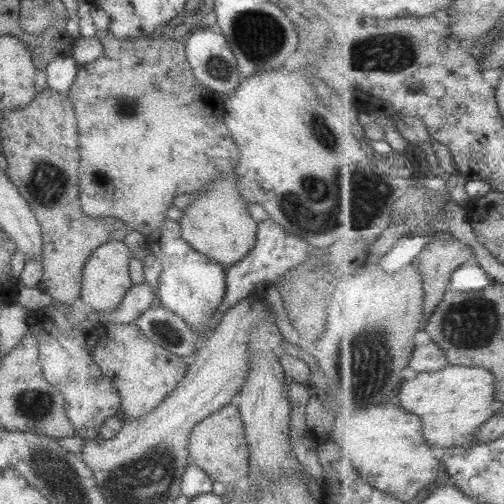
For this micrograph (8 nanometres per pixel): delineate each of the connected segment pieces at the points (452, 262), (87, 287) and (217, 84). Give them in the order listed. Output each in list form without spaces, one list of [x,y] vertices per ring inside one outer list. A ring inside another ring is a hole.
[[[444,236],[431,241],[421,258],[413,265],[420,270],[424,279],[425,322],[435,313],[450,290],[453,274],[466,263],[472,261],[473,251],[456,237]]]
[[[122,240],[107,241],[95,248],[83,264],[79,303],[86,309],[90,308],[99,313],[115,311],[132,286],[128,274],[128,264],[131,259],[132,252],[127,249]]]
[[[201,25],[194,26],[183,40],[186,60],[196,80],[206,89],[223,96],[239,84],[239,68],[234,54],[225,37],[215,28],[205,29]]]

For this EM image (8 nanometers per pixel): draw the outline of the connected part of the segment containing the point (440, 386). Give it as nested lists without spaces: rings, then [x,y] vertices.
[[[449,365],[439,372],[423,372],[413,380],[405,380],[401,388],[401,406],[413,414],[421,417],[425,424],[425,438],[429,444],[451,448],[451,446],[463,446],[475,444],[475,435],[485,423],[489,422],[495,414],[496,403],[496,376],[489,369],[471,368],[466,366]]]

